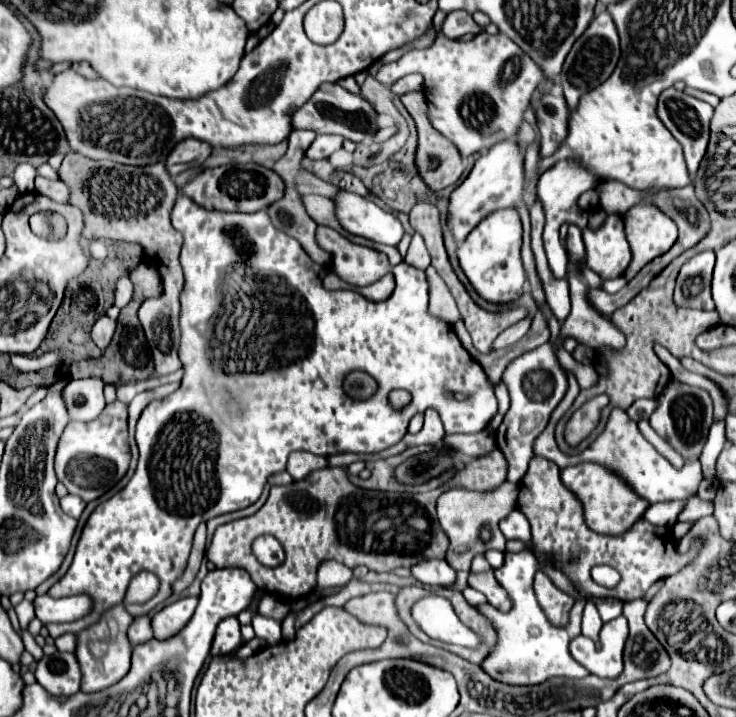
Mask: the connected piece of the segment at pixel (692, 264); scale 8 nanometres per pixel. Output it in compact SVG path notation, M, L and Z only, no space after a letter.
M712 250L700 252L690 258L680 274L674 290L674 304L680 308L714 310L714 300L710 296L712 270L716 264L716 254Z

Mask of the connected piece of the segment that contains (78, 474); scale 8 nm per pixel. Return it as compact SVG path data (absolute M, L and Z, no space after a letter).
M122 402L108 404L92 422L70 422L60 438L56 452L56 476L70 494L92 502L110 490L126 474L130 464L128 446L128 408Z

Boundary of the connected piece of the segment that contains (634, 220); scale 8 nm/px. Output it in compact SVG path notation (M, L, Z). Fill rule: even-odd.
M648 188L648 190L642 190L644 192L644 198L634 204L622 218L624 218L624 226L626 226L626 238L628 238L628 244L630 244L630 250L632 250L632 262L624 274L626 280L632 280L650 260L662 256L664 252L668 252L672 248L672 244L676 242L678 238L678 230L676 230L676 224L672 222L672 218L668 218L650 198L662 190L668 190L668 188Z

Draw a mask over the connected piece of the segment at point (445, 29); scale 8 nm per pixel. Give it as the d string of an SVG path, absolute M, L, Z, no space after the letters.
M456 10L456 12L450 12L442 24L442 34L450 40L458 40L460 36L464 34L478 34L482 32L480 26L472 20L472 16L468 12L462 12L462 10Z

